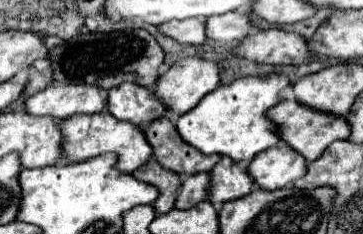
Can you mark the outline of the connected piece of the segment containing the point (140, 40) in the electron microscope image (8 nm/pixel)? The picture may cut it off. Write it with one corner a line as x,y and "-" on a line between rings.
136,28
136,30
116,30
110,34
74,36
72,40
66,40
54,46
48,58
52,60
52,68
54,68
54,82
60,82
60,84
68,84
68,82
70,84
96,84
104,90
110,90
114,86
120,86
122,82
134,82
146,88
154,88
158,82
158,68
164,62
164,50
148,30

